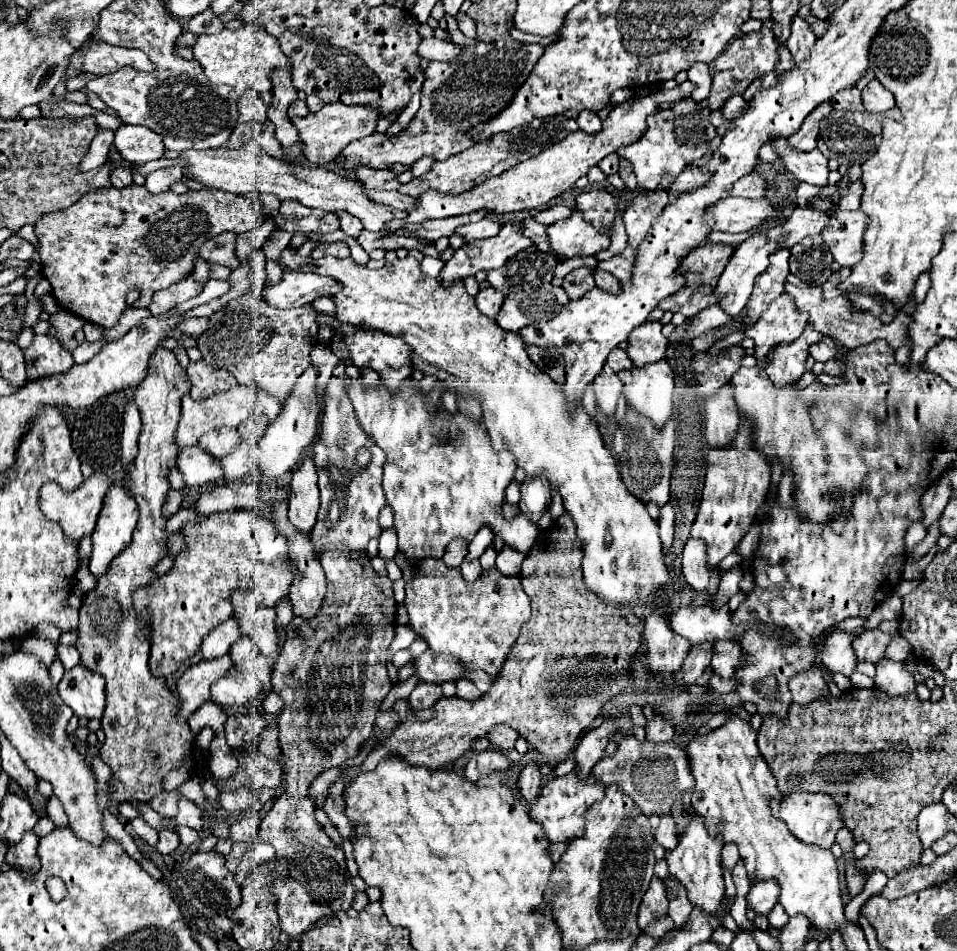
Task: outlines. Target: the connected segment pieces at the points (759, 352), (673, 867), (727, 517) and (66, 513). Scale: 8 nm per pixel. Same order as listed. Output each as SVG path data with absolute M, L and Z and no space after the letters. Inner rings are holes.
M782 293L764 315L744 331L746 337L754 339L754 353L758 367L764 367L764 357L770 347L780 341L794 341L800 337L808 323L808 317L802 311L796 311L796 301L792 295Z
M690 813L688 827L684 835L680 837L680 843L674 851L666 853L666 861L670 867L670 873L678 877L680 883L688 889L688 899L694 903L694 907L704 909L706 913L714 913L720 899L724 897L724 879L720 869L720 835L710 835L706 829L706 819L700 819L700 815Z
M730 447L710 449L706 455L706 481L702 489L702 501L692 523L690 535L706 541L708 567L720 571L720 561L732 553L740 539L748 533L756 519L756 511L766 501L770 487L770 463L754 447Z
M94 471L76 491L70 491L70 493L64 493L56 483L46 483L42 489L40 489L40 509L44 511L44 515L56 523L60 523L60 527L64 529L64 533L70 537L70 539L76 539L80 541L84 535L90 535L96 527L96 519L98 519L98 513L102 509L102 501L104 501L104 495L106 491L110 489L112 481L108 479L108 475L104 471Z

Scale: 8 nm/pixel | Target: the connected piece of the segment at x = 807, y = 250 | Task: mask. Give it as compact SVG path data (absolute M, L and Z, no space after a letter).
M822 235L806 237L802 243L794 245L790 257L790 273L800 281L822 285L828 281L832 269L832 253L824 247Z

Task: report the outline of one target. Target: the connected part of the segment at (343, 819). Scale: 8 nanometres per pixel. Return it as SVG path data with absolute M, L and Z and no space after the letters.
M338 777L330 789L328 789L328 797L326 797L326 803L324 803L324 811L326 815L330 817L330 821L338 827L340 835L342 837L348 837L352 835L352 823L348 821L348 817L342 813L344 811L344 801L342 801L342 793L344 793L344 777Z

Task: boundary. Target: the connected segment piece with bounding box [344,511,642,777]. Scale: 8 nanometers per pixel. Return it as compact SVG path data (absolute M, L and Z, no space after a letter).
M568 511L554 521L546 531L542 531L528 551L526 559L522 561L520 581L524 591L530 595L532 601L532 617L522 627L518 641L514 643L508 659L504 661L502 669L494 677L490 689L478 699L462 699L462 703L454 703L454 697L440 697L434 707L434 717L428 721L420 721L418 715L408 709L406 721L396 727L396 731L378 747L370 751L366 761L360 767L352 767L344 771L344 777L354 777L360 771L372 771L380 759L390 753L398 753L410 765L422 765L428 769L440 769L450 761L458 759L464 751L470 749L472 739L484 737L492 725L506 723L512 729L520 731L520 735L528 741L528 745L542 757L548 759L564 759L572 749L576 739L596 723L602 715L604 707L614 703L614 699L628 687L630 683L630 663L632 655L638 653L642 626L630 626L624 619L624 611L604 605L596 595L592 595L582 581L582 551L580 541L576 537L576 527Z

